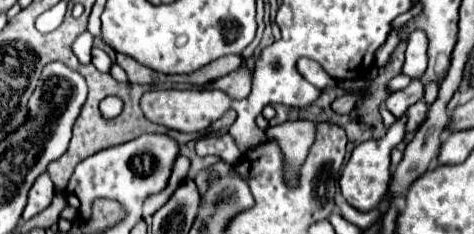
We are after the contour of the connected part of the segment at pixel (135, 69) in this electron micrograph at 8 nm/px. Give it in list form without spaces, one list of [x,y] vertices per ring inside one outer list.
[[[117,55],[117,63],[121,65],[121,69],[127,73],[129,77],[129,83],[153,83],[153,71],[139,65],[135,59],[127,57],[127,55]]]

